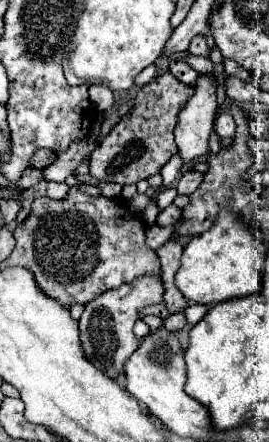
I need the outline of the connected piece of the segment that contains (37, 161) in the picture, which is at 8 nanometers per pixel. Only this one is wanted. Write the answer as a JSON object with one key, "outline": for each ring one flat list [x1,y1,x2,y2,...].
{"outline":[[42,149,37,150,31,160,30,164,34,166,35,169,43,170,44,168,47,168,48,165,51,165,54,163,54,160,56,160,57,157,52,154,52,152,49,149]]}

